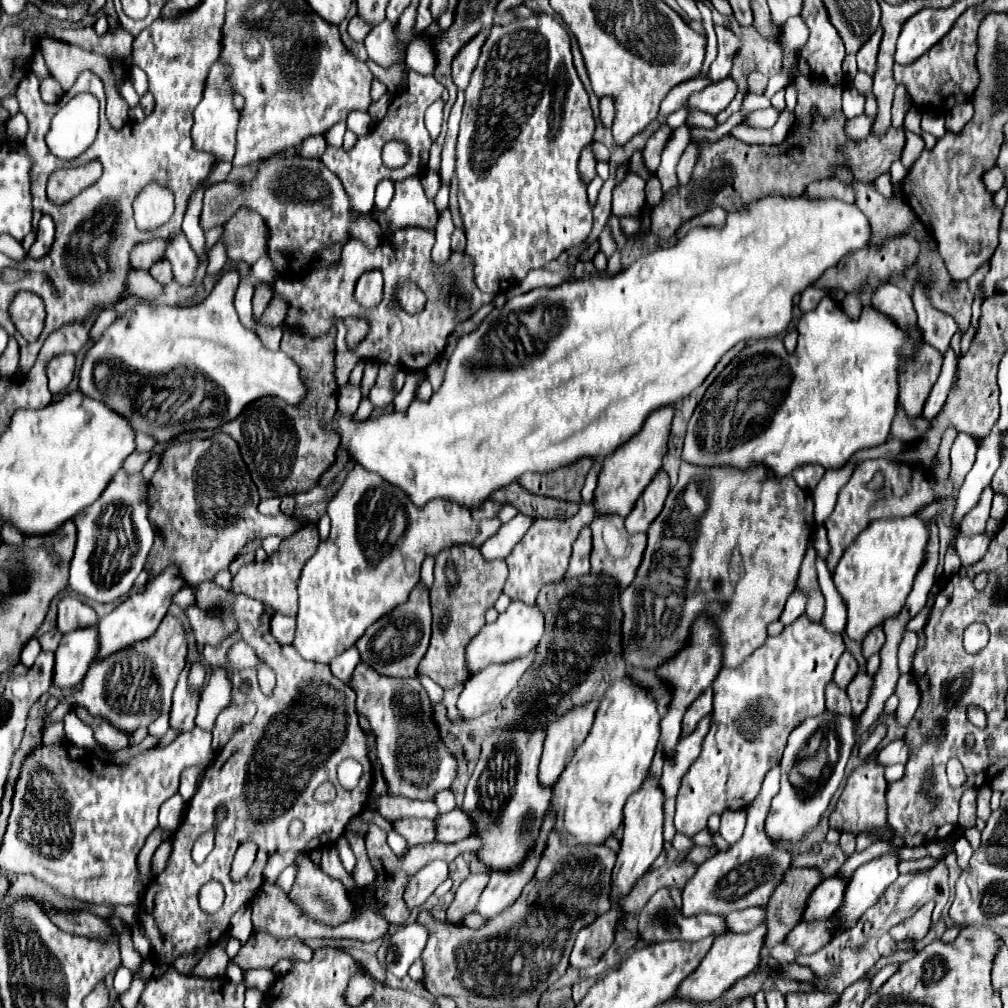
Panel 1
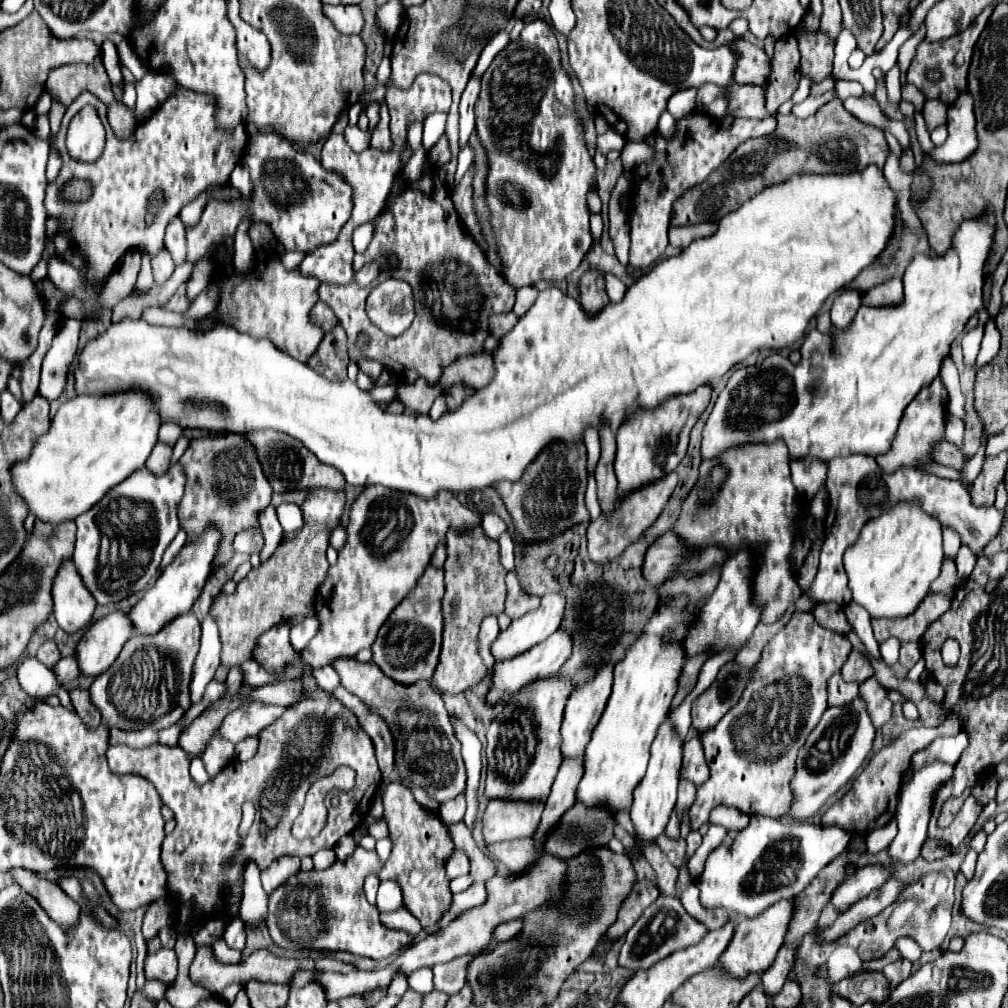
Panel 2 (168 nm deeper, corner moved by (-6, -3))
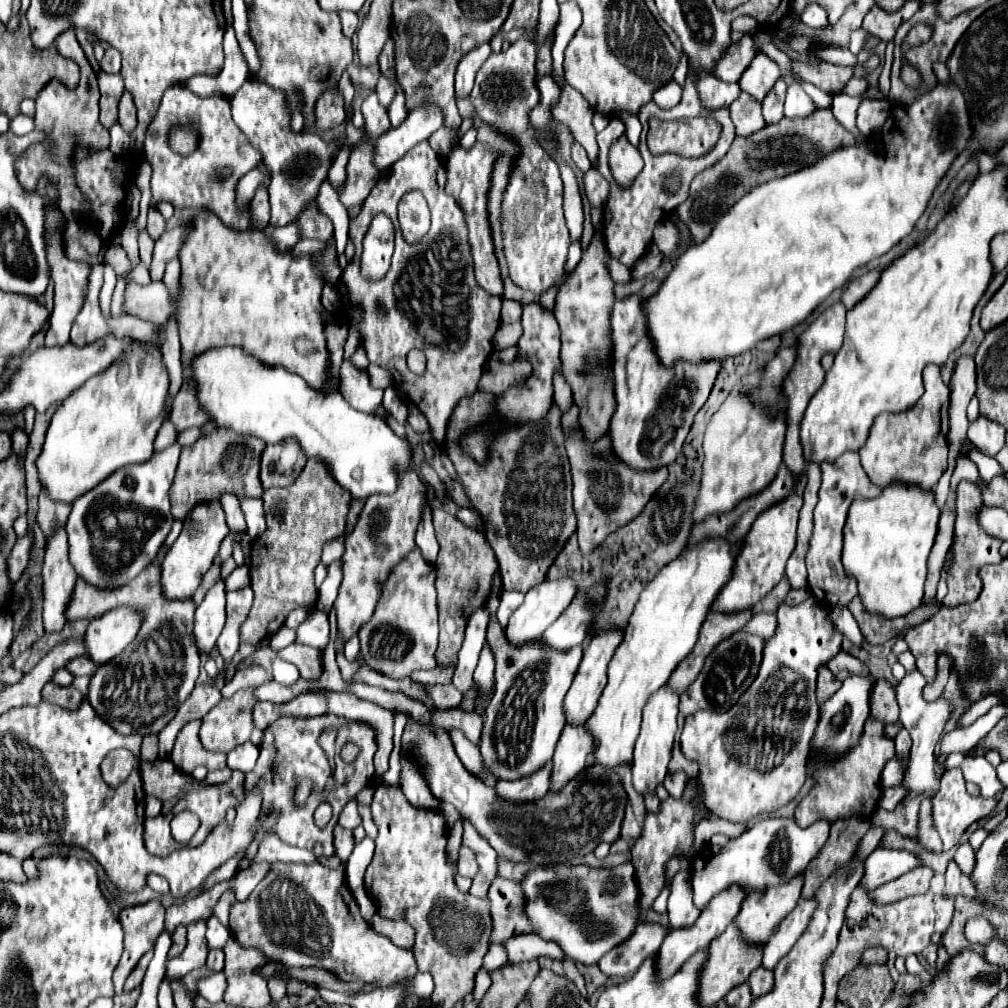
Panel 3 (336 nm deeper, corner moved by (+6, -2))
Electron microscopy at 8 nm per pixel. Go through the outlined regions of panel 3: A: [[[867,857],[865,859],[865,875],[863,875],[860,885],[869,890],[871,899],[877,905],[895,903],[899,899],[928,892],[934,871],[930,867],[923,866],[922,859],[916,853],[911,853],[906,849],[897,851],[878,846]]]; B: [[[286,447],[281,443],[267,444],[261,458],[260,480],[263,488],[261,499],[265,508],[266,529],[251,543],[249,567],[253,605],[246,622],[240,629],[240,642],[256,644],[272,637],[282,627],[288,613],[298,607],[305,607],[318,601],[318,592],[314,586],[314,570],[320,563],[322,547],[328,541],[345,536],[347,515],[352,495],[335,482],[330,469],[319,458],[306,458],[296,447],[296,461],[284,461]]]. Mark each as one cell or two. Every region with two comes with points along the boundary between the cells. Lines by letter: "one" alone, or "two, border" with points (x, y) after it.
A: two, border (922, 866), (917, 866), (869, 892)
B: two, border (307, 458), (299, 475), (292, 482), (286, 486), (272, 486), (263, 490)

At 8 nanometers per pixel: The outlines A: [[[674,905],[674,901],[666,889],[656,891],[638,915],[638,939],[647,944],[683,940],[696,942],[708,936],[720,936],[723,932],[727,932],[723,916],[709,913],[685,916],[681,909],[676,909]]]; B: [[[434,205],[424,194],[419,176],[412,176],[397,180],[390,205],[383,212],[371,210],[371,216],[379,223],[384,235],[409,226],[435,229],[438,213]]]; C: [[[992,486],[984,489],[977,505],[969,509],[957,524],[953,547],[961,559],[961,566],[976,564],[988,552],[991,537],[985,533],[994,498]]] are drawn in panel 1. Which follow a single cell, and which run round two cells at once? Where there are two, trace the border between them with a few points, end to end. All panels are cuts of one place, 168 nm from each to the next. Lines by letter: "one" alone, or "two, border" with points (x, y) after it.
A: one
B: one
C: two, border (957, 531), (967, 534), (984, 532)

